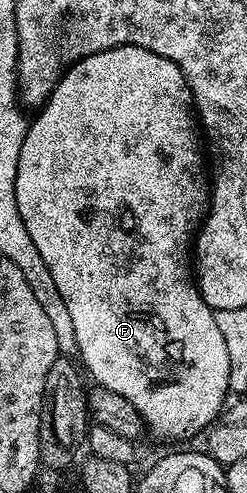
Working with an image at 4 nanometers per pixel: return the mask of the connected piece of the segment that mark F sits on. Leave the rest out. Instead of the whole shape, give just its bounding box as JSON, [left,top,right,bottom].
[16,45,231,439]

